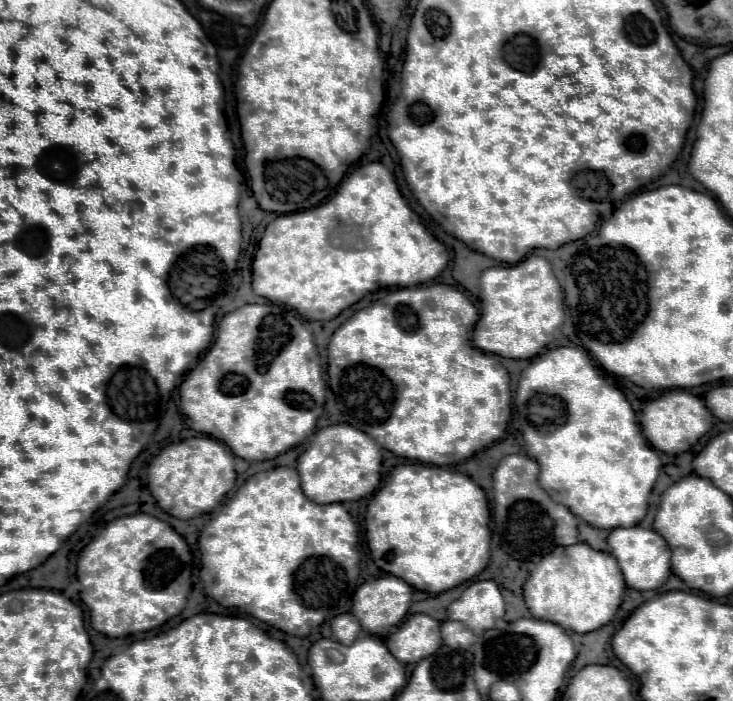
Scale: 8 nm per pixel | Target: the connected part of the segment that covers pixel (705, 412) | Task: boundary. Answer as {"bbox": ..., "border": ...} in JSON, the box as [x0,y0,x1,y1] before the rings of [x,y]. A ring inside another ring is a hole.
{"bbox":[640,390,714,454],"border":[[[666,390],[644,406],[640,424],[644,436],[656,450],[662,450],[666,454],[680,454],[690,450],[712,428],[714,416],[710,416],[710,410],[702,398],[686,390]]]}

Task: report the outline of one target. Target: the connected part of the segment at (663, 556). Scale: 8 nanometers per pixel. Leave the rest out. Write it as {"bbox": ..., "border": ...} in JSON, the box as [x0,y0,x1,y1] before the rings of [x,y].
{"bbox":[608,526,670,590],"border":[[[642,526],[614,528],[608,534],[610,554],[618,560],[624,580],[634,590],[656,590],[670,576],[670,548],[666,540],[656,530],[646,530]]]}

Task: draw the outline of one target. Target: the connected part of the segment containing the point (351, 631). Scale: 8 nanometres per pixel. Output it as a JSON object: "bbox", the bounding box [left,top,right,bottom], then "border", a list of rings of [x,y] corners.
{"bbox":[332,614,360,644],"border":[[[340,614],[332,620],[332,638],[340,644],[352,644],[360,634],[360,624],[354,614]]]}

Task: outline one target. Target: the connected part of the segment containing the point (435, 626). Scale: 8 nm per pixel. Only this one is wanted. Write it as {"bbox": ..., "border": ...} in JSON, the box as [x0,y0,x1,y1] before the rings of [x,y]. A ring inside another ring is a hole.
{"bbox":[386,614,442,664],"border":[[[412,614],[386,638],[386,646],[402,664],[416,664],[442,646],[440,622],[426,614]]]}

